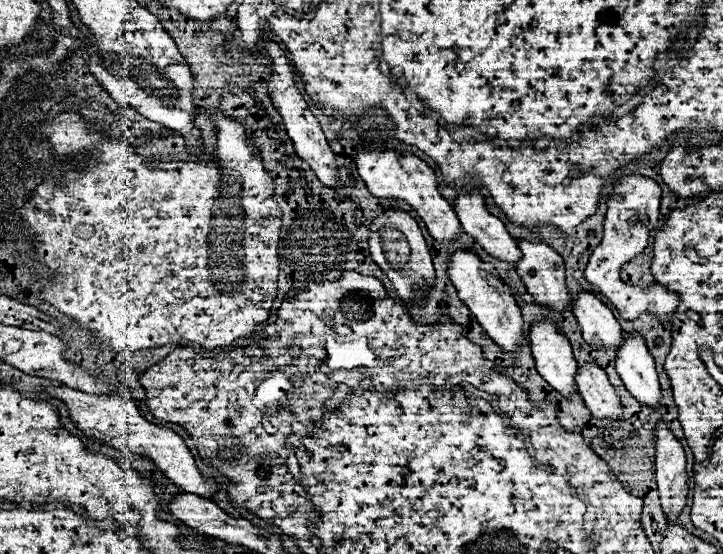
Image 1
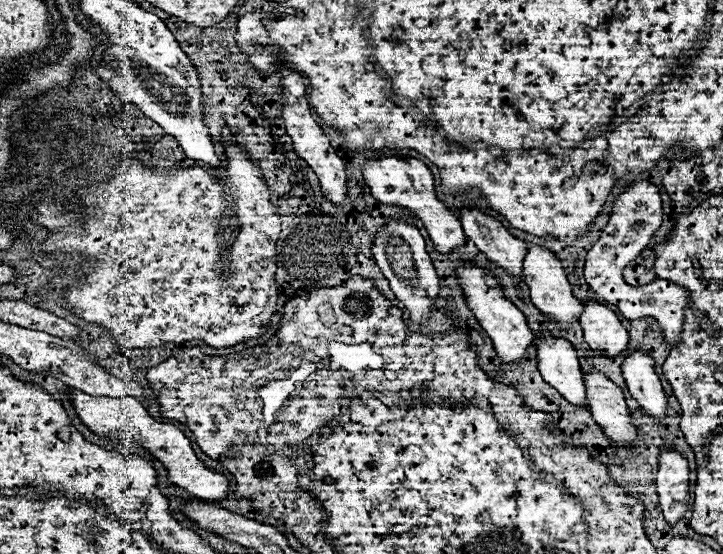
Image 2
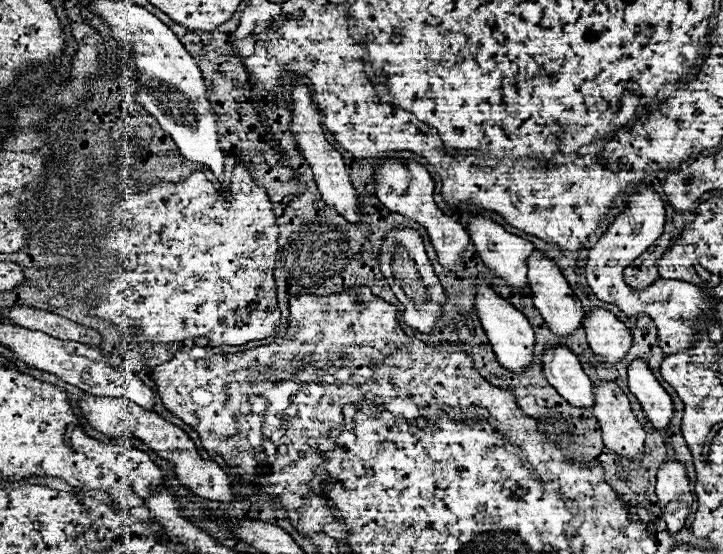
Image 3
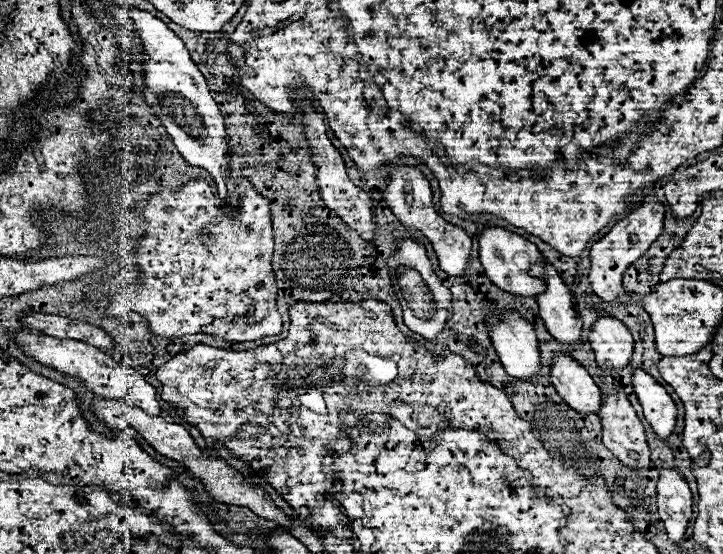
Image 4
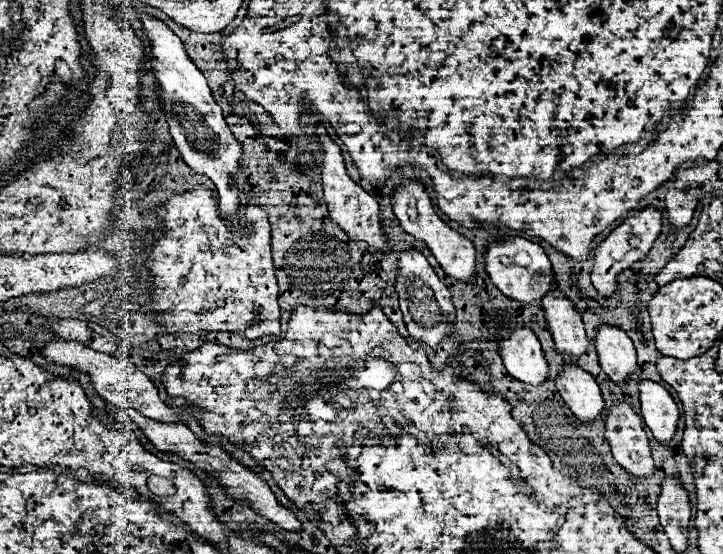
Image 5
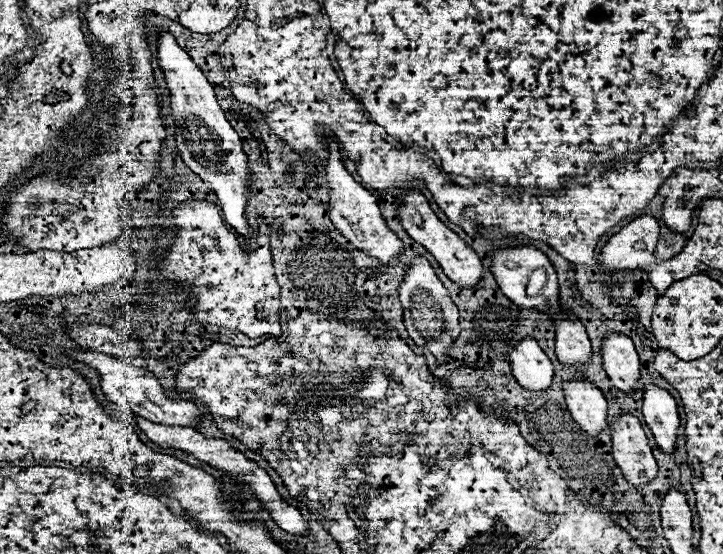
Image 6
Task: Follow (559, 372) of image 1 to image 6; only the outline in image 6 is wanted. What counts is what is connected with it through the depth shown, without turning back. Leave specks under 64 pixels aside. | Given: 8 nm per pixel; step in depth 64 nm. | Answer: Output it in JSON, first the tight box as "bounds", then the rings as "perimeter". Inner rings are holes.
{"bounds":[562,380,608,438],"perimeter":[[[584,380],[564,382],[562,390],[574,422],[580,424],[580,428],[588,436],[596,438],[608,426],[604,394],[596,386]]]}

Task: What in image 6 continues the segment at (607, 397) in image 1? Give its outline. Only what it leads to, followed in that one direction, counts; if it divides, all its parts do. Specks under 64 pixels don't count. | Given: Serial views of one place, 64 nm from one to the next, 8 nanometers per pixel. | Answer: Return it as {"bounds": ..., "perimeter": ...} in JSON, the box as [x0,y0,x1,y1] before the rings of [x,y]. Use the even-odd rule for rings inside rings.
{"bounds":[610,414,658,488],"perimeter":[[[622,414],[610,424],[612,456],[620,466],[628,484],[640,488],[656,478],[658,466],[648,446],[648,438],[640,420],[632,414]]]}

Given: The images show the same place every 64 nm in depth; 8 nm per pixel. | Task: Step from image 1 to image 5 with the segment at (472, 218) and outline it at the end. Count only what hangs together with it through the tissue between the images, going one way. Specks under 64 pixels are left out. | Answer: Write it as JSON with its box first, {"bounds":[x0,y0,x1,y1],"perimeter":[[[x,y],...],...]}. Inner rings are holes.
{"bounds":[486,238,554,304],"perimeter":[[[506,238],[500,244],[490,244],[486,250],[486,272],[490,274],[492,282],[502,290],[504,296],[522,302],[522,304],[540,304],[540,300],[552,290],[554,286],[554,272],[552,272],[552,264],[548,260],[548,256],[544,254],[544,250],[534,244],[528,242],[524,238]],[[536,272],[542,272],[542,280],[534,286],[532,278]]]}

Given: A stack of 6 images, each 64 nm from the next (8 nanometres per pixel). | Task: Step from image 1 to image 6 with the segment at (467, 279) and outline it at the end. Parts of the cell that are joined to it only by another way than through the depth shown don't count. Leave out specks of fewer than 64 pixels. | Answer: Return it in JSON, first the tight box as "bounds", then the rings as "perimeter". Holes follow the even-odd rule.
{"bounds":[508,338,554,392],"perimeter":[[[524,338],[508,356],[514,378],[530,392],[546,392],[554,382],[554,364],[532,338]]]}

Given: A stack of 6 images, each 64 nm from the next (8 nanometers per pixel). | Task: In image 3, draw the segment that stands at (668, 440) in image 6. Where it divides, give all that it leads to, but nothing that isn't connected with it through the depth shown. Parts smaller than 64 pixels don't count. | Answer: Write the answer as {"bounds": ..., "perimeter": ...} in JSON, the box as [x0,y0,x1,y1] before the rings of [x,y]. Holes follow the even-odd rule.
{"bounds":[628,360,674,432],"perimeter":[[[634,360],[628,366],[628,386],[630,392],[642,404],[644,414],[654,424],[656,430],[666,432],[670,420],[674,416],[674,404],[668,392],[660,386],[660,382],[652,376],[648,364],[644,360]]]}

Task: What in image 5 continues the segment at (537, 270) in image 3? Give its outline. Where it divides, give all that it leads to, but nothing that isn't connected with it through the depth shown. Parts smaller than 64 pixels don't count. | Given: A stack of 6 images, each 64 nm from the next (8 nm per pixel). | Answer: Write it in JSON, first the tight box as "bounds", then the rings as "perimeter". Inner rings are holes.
{"bounds":[542,286,590,360],"perimeter":[[[556,286],[542,298],[542,308],[556,342],[556,352],[562,354],[564,360],[586,354],[590,340],[584,332],[582,318]]]}

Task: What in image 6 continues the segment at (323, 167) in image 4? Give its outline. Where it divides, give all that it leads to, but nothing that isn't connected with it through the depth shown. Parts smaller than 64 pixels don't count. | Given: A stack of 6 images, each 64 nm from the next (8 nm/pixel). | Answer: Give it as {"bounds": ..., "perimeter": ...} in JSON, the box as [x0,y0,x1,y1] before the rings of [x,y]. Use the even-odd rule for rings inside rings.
{"bounds":[326,142,404,266],"perimeter":[[[330,142],[330,158],[326,164],[326,178],[328,178],[328,188],[330,188],[330,220],[334,222],[334,226],[340,230],[340,234],[354,244],[356,250],[362,250],[364,254],[380,260],[384,266],[388,266],[388,262],[396,256],[400,256],[404,252],[404,242],[388,228],[386,220],[380,214],[380,206],[378,200],[372,192],[368,192],[366,188],[362,188],[344,168],[342,160],[340,160],[340,152],[338,152],[338,144]]]}

